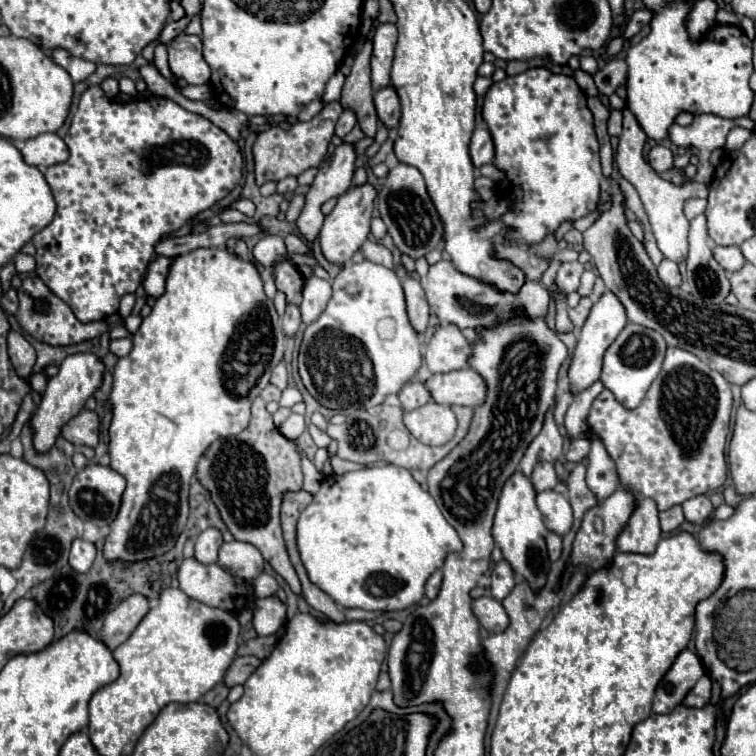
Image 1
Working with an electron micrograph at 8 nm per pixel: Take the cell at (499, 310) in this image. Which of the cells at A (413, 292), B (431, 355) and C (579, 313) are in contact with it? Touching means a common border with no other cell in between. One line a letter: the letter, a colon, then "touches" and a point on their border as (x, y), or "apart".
A: touches (425, 297)
B: touches (451, 323)
C: apart

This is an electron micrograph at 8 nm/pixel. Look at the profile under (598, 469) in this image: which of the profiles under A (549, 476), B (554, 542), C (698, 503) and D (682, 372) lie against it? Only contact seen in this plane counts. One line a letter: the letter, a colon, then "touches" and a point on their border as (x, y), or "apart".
A: apart
B: apart
C: apart
D: touches (610, 457)

